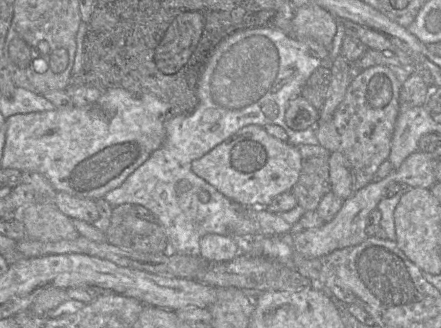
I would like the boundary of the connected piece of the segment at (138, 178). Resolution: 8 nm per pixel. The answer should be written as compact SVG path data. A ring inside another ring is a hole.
M273 26L242 29L224 37L208 54L207 62L202 69L198 86L198 106L195 110L186 115L169 116L165 121L166 136L163 144L153 151L149 158L119 187L107 192L103 198L113 207L130 203L149 209L166 234L169 250L173 253L199 256L200 239L209 233L233 237L258 235L260 226L256 209L241 206L225 197L214 186L197 176L192 171L191 163L243 127L252 124L261 127L279 125L286 131L288 142L295 146L319 144L314 127L297 131L291 129L285 122L285 112L289 101L301 95L310 75L324 62L309 54L306 45L300 47L300 44L305 44L301 38Z

